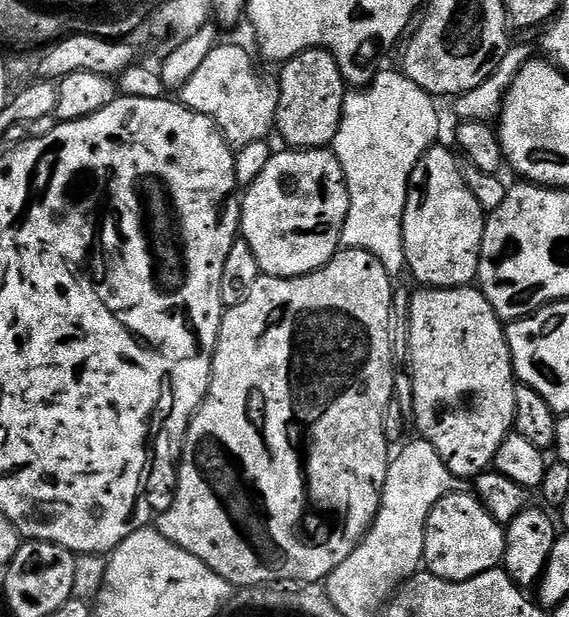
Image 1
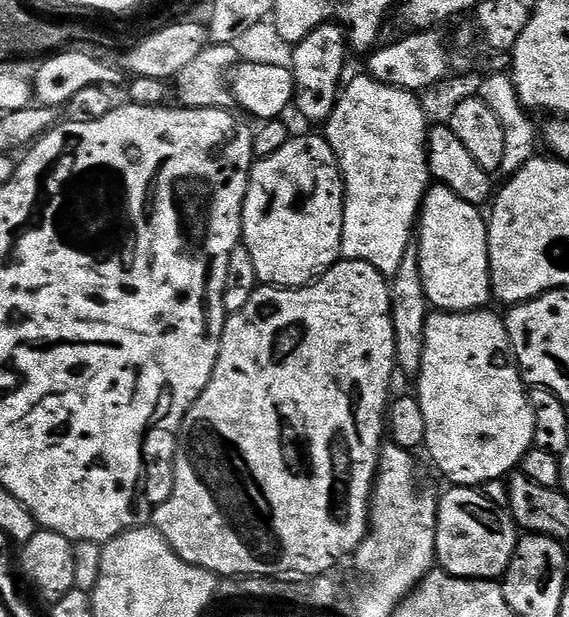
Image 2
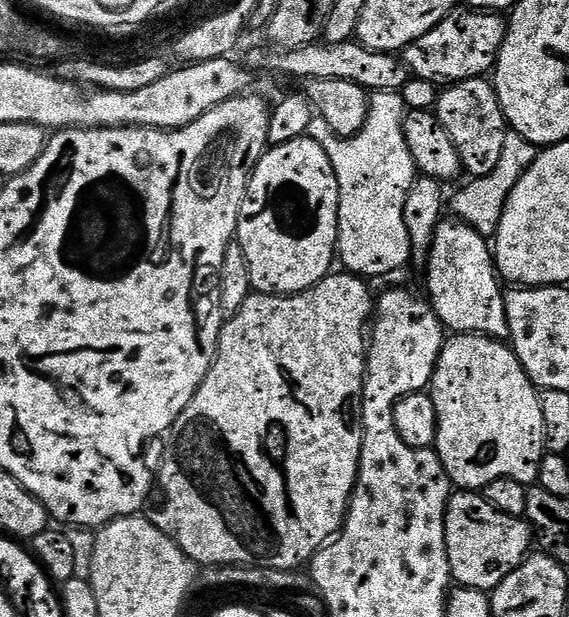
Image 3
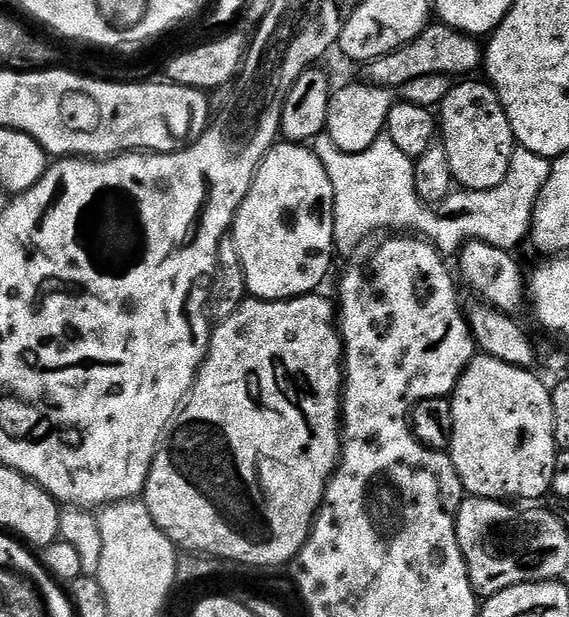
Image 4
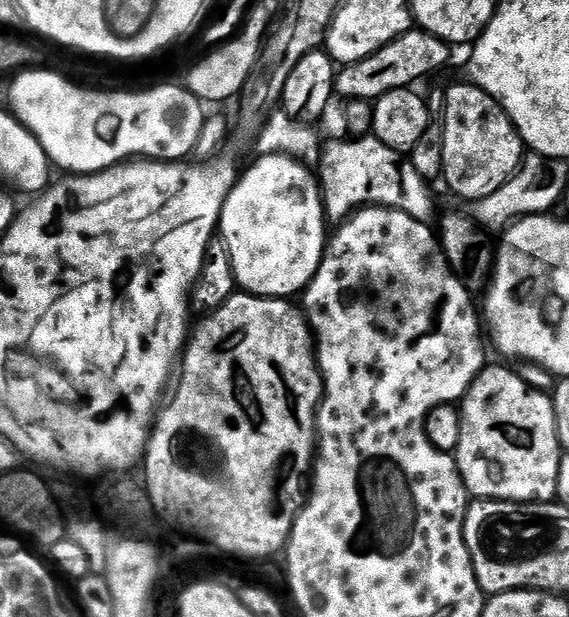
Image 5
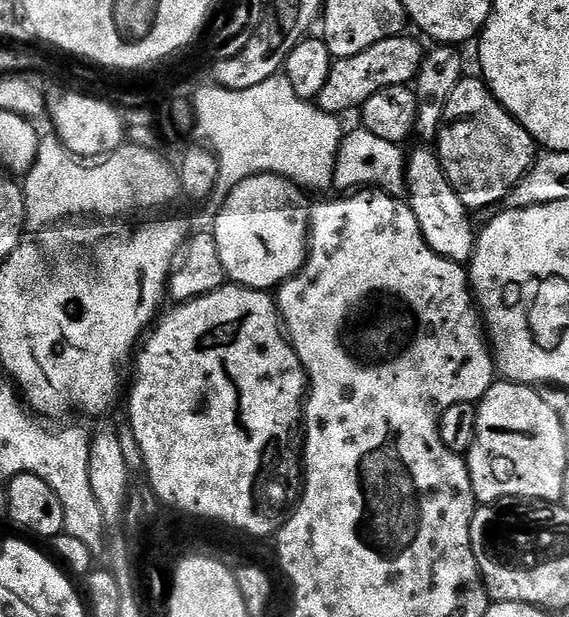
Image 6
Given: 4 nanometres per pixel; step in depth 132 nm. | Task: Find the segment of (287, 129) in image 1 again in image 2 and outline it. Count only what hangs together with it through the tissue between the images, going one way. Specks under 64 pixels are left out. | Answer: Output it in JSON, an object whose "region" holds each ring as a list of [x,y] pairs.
{"region":[[[334,22],[316,27],[293,47],[290,68],[294,74],[294,106],[306,119],[321,123],[332,115],[343,81],[346,50],[348,51],[347,35],[344,29]]]}

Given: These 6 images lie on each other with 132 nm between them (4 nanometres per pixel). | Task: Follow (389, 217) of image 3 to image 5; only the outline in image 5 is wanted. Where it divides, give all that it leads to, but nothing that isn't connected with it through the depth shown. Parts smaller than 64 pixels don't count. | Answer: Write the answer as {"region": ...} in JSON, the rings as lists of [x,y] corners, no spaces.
{"region":[[[352,138],[349,144],[332,140],[323,145],[318,156],[318,183],[324,197],[324,214],[329,221],[343,222],[353,215],[354,210],[365,206],[396,208],[410,214],[410,218],[431,221],[436,204],[428,193],[429,185],[414,170],[411,159],[390,150],[375,138]]]}

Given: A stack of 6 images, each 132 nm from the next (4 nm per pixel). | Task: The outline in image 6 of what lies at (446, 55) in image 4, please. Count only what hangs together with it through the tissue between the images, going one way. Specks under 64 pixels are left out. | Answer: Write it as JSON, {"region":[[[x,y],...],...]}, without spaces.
{"region":[[[401,34],[362,50],[362,54],[354,54],[341,60],[333,59],[326,86],[322,86],[318,97],[321,110],[343,114],[354,106],[363,106],[370,94],[378,94],[378,90],[386,90],[386,86],[411,85],[420,73],[425,55],[426,48],[418,41],[411,40],[408,34]]]}

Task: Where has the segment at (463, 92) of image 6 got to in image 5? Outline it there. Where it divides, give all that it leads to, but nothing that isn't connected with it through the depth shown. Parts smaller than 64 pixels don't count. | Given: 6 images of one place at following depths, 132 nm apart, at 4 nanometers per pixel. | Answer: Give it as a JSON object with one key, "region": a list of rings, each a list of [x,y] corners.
{"region":[[[474,83],[452,84],[448,93],[444,96],[444,121],[442,127],[444,137],[442,138],[442,166],[444,174],[443,183],[448,183],[448,188],[456,196],[461,196],[467,202],[475,202],[494,194],[498,186],[506,186],[520,165],[524,163],[526,145],[518,134],[518,130],[512,124],[512,119],[506,115],[499,100],[490,98],[486,90],[482,90]]]}

